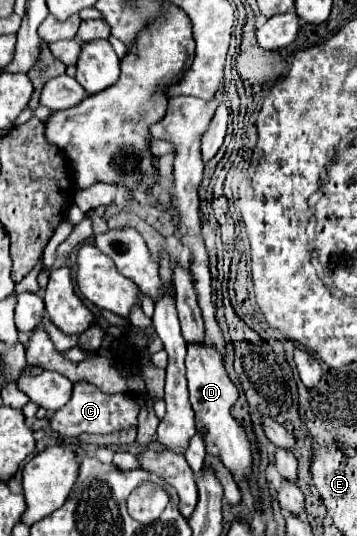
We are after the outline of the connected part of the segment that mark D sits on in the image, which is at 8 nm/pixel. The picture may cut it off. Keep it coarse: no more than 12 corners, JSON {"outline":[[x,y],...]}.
{"outline":[[187,346],[197,430],[235,480],[249,440],[231,416],[237,388],[213,346]]}

